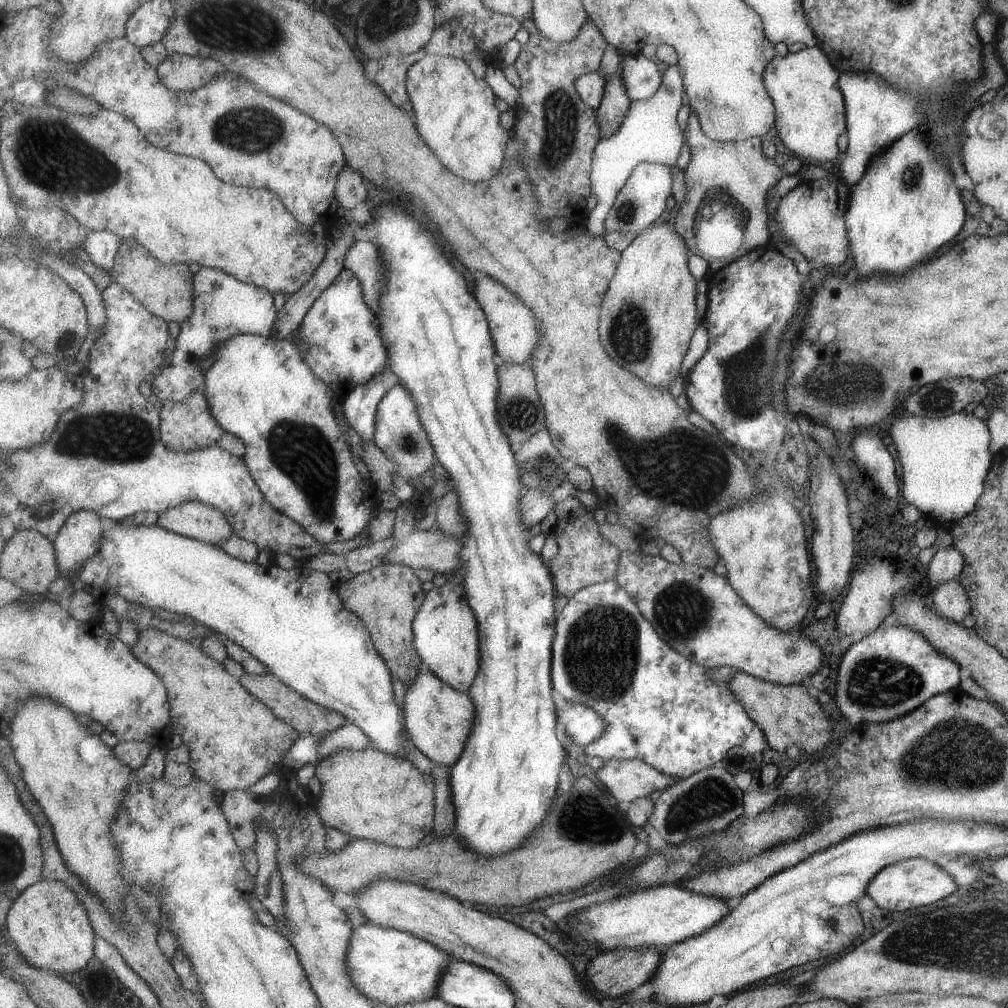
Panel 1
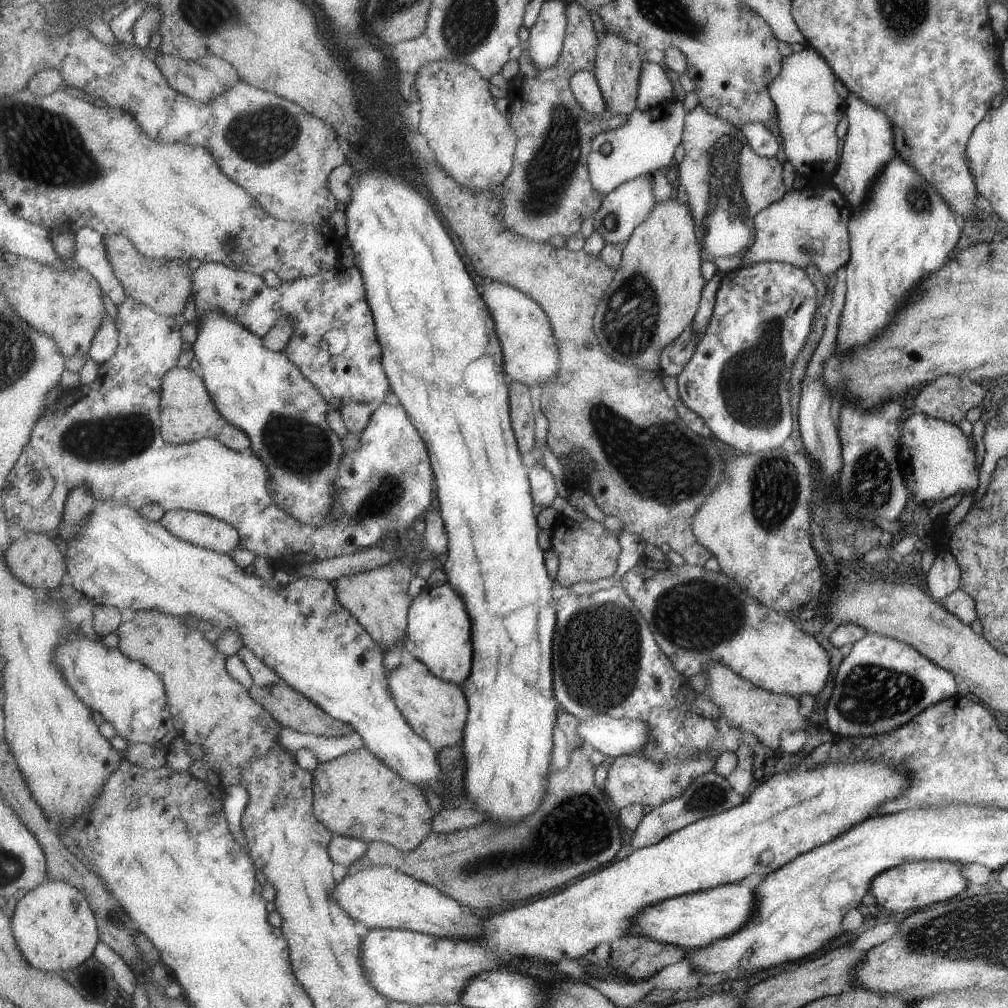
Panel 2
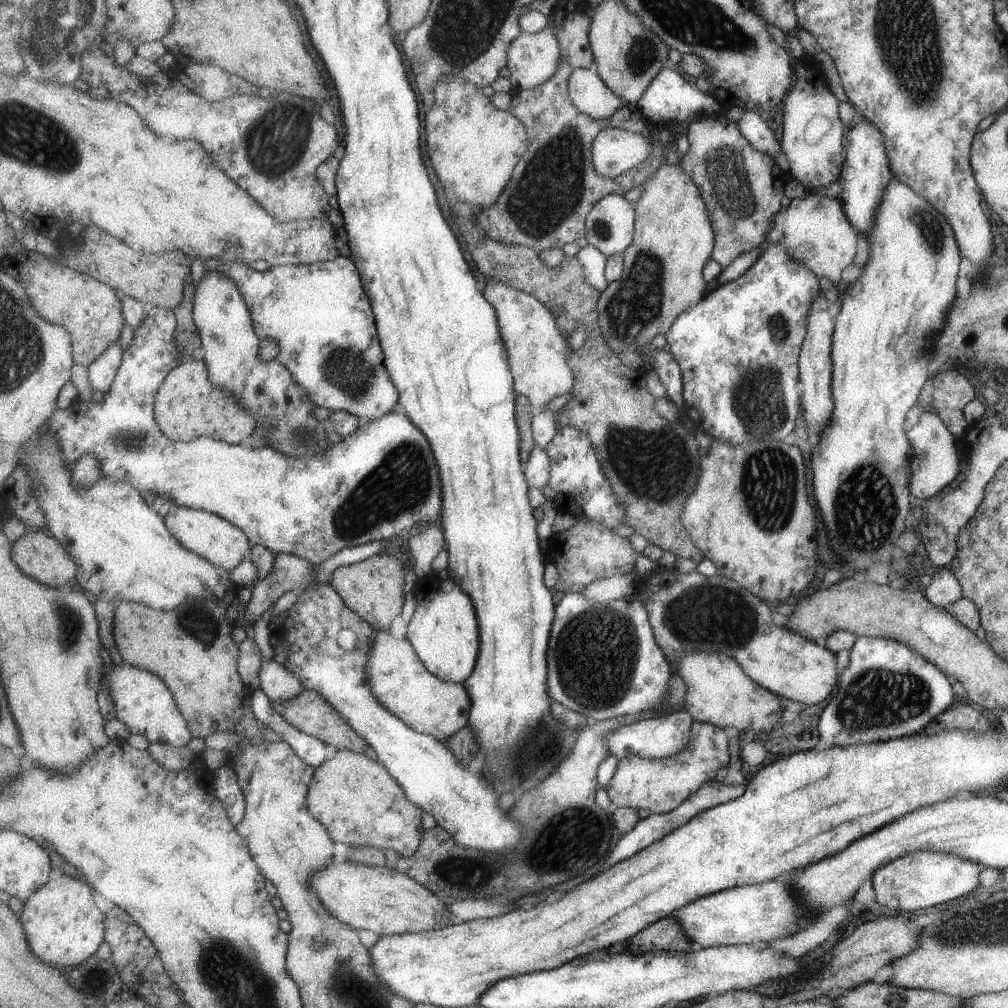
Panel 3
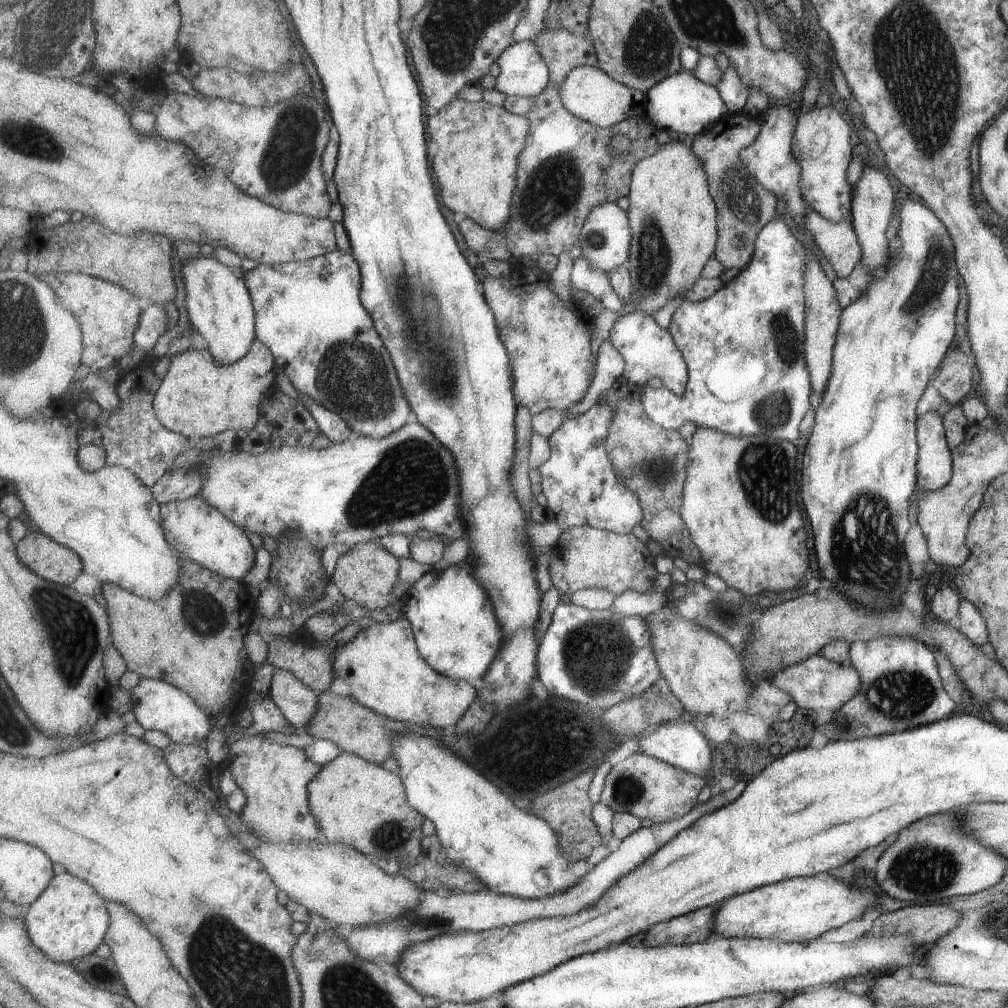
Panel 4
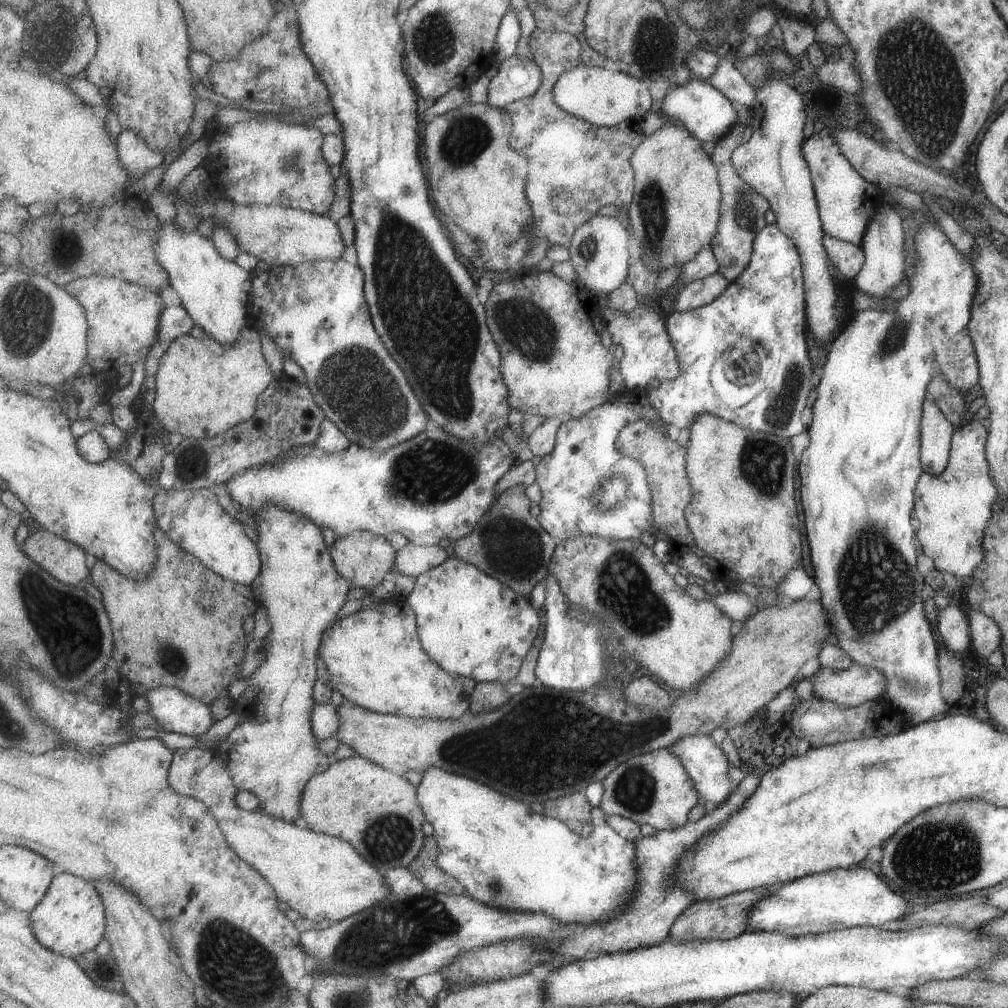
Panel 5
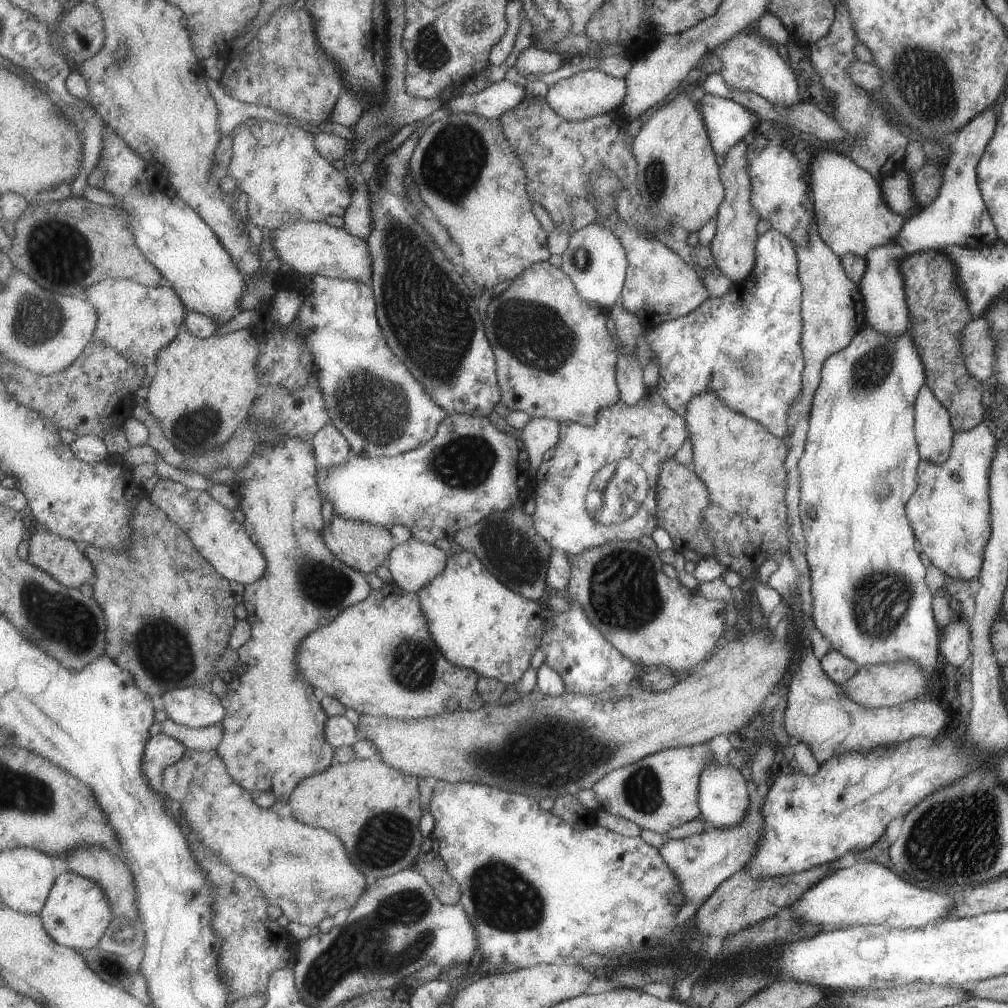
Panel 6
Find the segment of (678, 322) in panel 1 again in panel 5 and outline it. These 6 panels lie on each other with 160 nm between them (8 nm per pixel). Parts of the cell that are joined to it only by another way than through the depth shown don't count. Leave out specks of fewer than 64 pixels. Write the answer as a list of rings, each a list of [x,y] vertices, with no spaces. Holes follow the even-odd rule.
[[[664,119],[663,126],[637,147],[632,156],[632,165],[636,183],[628,214],[633,234],[641,242],[639,259],[642,259],[649,269],[666,269],[675,264],[687,264],[702,248],[711,246],[718,233],[722,211],[719,166],[715,164],[712,156],[703,150],[701,141],[695,138],[685,125],[671,119]]]

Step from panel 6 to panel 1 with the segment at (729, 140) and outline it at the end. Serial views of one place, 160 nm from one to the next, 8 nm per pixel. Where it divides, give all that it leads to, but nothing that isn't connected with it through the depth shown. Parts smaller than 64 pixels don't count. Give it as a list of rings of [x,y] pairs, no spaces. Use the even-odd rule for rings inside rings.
[[[639,53],[624,56],[622,64],[622,76],[632,101],[650,99],[659,90],[663,73],[653,60]]]

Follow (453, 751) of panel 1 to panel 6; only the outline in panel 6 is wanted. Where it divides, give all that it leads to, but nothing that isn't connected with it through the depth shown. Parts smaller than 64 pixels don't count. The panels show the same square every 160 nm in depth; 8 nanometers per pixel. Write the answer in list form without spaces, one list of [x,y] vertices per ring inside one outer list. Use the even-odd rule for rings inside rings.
[[[395,582],[384,583],[380,591],[371,591],[369,598],[366,598],[362,603],[347,607],[333,622],[327,626],[319,627],[313,631],[310,636],[306,636],[302,643],[298,646],[298,655],[296,663],[302,677],[310,682],[317,692],[325,692],[333,698],[337,698],[341,704],[347,708],[352,708],[359,715],[373,715],[379,718],[392,719],[424,719],[436,717],[437,715],[445,715],[447,712],[455,711],[476,711],[483,705],[487,704],[478,689],[478,682],[481,678],[478,672],[474,670],[464,669],[463,667],[453,664],[442,651],[442,648],[437,644],[435,637],[430,634],[430,628],[427,624],[425,613],[420,603],[419,595],[416,592],[407,592],[403,590]]]

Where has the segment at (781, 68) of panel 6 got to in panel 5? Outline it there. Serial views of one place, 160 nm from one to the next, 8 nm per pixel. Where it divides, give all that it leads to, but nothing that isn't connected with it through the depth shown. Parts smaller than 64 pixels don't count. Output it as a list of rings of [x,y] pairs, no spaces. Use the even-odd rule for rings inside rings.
[[[767,75],[761,88],[756,90],[752,102],[751,138],[740,144],[732,156],[738,175],[765,200],[768,200],[776,223],[798,249],[802,265],[802,281],[805,285],[806,328],[817,345],[825,345],[834,339],[842,328],[839,320],[839,308],[833,306],[837,296],[831,276],[827,274],[827,259],[823,250],[823,234],[820,216],[815,206],[811,178],[806,160],[799,152],[803,140],[803,102],[797,91],[787,86],[783,80],[771,80]]]

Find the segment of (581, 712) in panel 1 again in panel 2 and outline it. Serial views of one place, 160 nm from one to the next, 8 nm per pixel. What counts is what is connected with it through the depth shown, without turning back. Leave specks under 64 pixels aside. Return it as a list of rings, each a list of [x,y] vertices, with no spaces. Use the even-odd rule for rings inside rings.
[[[601,714],[581,719],[578,731],[582,742],[613,758],[639,754],[649,742],[647,723],[629,717],[616,719]]]

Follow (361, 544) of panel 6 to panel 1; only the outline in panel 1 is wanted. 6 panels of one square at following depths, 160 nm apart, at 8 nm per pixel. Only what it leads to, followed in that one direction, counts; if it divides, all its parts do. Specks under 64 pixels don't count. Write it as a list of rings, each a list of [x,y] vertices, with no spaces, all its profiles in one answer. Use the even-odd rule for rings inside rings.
[[[383,562],[371,570],[359,573],[345,584],[341,582],[343,602],[351,612],[360,616],[371,631],[378,651],[387,661],[393,677],[412,685],[425,664],[414,651],[413,620],[426,599],[421,578],[413,567],[403,564]]]

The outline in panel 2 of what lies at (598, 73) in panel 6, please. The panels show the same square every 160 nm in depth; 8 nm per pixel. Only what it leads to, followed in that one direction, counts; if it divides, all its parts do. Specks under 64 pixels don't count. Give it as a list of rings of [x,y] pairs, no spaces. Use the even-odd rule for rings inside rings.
[[[594,70],[576,72],[570,80],[577,100],[591,114],[601,114],[608,110],[606,96]]]

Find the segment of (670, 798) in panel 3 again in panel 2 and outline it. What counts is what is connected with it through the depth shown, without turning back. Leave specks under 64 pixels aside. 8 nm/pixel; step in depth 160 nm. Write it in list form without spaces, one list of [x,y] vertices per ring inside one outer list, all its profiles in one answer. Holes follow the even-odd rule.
[[[711,751],[701,753],[699,757],[688,763],[661,764],[643,754],[623,755],[615,759],[613,767],[608,772],[604,788],[620,809],[637,803],[655,808],[679,798],[695,779],[711,769],[714,770],[717,756],[719,756],[717,751]]]

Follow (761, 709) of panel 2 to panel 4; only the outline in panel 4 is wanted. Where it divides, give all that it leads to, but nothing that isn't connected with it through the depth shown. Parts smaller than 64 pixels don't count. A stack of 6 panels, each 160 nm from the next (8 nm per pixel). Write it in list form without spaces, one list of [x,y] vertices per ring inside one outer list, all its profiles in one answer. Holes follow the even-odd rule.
[[[670,604],[648,615],[647,620],[654,636],[654,648],[663,679],[671,684],[677,698],[693,718],[730,719],[736,712],[745,710],[754,688],[747,684],[741,660],[729,641],[686,619]]]

